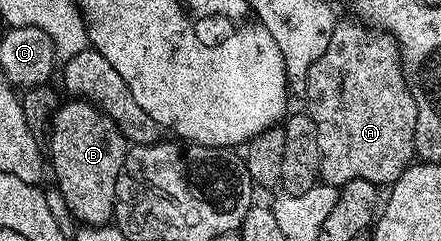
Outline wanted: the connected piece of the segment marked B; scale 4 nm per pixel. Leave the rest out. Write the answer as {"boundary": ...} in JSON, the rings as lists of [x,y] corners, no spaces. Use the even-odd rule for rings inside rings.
{"boundary":[[[73,98],[69,101],[71,102],[66,101],[60,105],[49,125],[47,152],[50,167],[51,164],[53,166],[54,183],[65,198],[68,210],[76,221],[82,225],[106,225],[112,221],[115,212],[116,180],[119,177],[115,173],[115,156],[127,156],[129,141],[119,132],[112,118],[104,114],[92,101],[82,98]]]}

